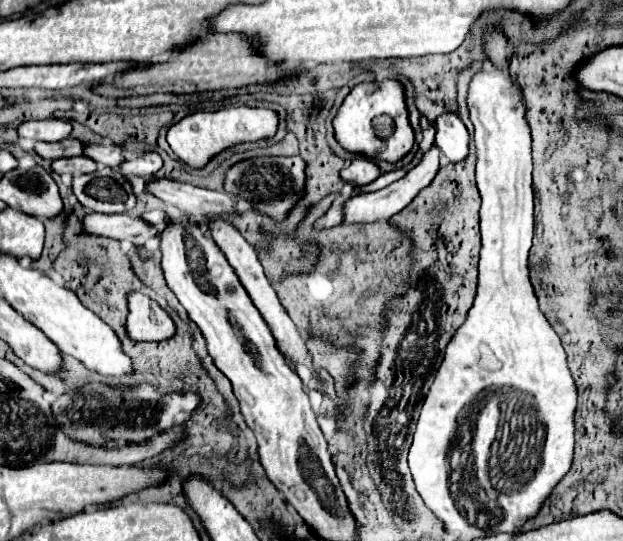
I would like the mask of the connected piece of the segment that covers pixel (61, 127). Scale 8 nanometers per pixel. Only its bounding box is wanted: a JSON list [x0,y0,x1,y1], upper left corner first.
[18,120,70,142]

